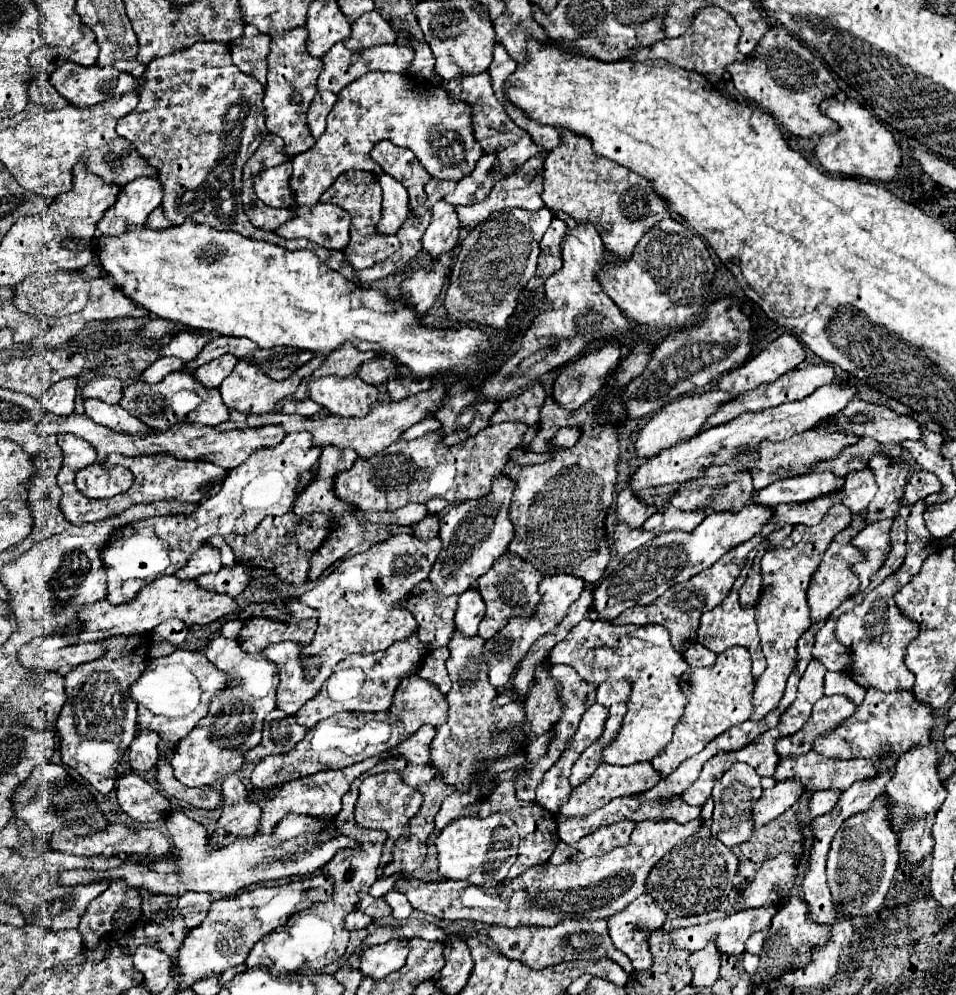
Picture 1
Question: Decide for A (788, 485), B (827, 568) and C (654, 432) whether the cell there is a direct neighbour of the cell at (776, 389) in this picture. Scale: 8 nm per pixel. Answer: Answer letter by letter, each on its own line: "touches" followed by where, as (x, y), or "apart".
A: apart
B: apart
C: touches (717, 410)

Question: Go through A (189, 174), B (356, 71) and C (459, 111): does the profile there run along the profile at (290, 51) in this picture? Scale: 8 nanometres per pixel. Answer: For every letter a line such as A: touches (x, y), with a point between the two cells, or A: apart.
A: touches (263, 110)
B: touches (319, 75)
C: touches (303, 152)

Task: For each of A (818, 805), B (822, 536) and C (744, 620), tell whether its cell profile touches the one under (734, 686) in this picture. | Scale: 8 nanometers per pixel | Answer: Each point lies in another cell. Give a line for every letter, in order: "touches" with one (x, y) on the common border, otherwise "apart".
A: apart
B: touches (751, 700)
C: touches (748, 653)

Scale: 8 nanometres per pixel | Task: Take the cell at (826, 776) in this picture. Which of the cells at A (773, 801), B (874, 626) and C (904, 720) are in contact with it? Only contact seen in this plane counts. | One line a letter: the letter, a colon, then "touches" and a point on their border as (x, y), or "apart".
A: touches (794, 781)
B: apart
C: touches (874, 764)

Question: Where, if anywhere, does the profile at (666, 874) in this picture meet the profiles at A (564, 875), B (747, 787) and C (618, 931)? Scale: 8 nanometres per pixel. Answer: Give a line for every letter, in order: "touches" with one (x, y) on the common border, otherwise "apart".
A: touches (671, 851)
B: touches (716, 836)
C: touches (658, 903)

